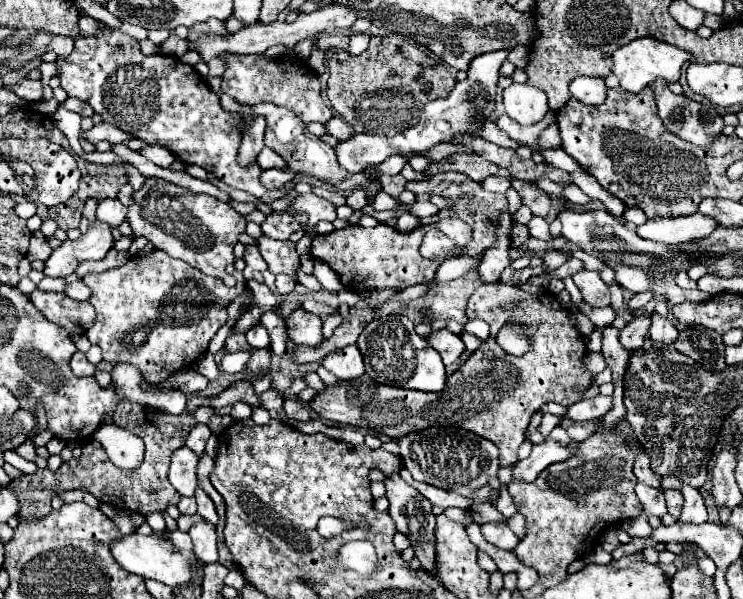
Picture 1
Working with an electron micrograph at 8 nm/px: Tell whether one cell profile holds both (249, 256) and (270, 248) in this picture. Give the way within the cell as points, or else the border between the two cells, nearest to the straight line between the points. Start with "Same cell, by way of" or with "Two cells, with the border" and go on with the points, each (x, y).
Two cells, with the border (257, 244), (258, 249), (262, 254), (262, 257), (266, 260), (266, 263), (268, 264), (268, 270)

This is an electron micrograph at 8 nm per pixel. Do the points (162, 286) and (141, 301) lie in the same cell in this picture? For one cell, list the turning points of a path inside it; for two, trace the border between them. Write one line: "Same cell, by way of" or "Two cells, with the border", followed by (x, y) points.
Same cell, by way of (149, 291)

